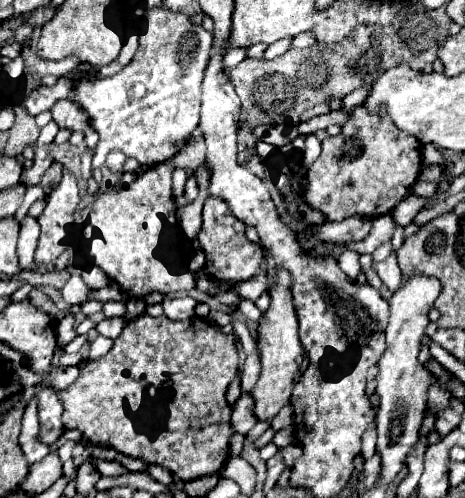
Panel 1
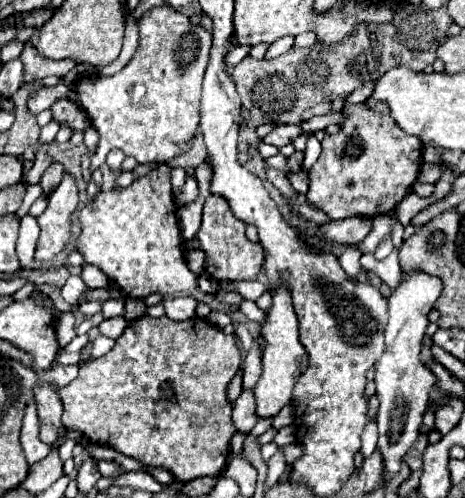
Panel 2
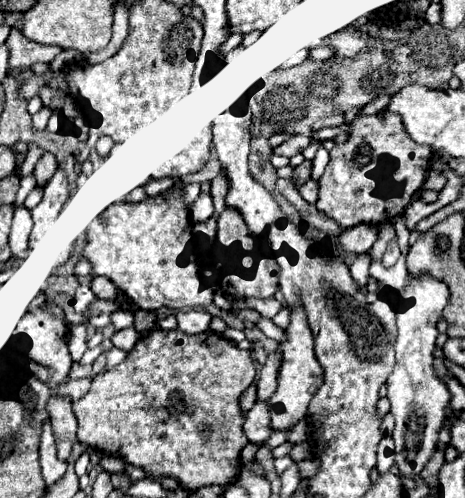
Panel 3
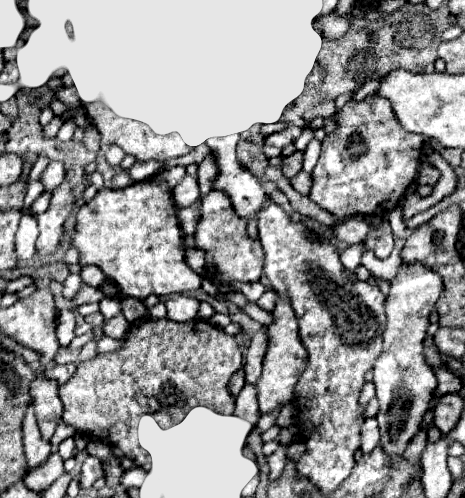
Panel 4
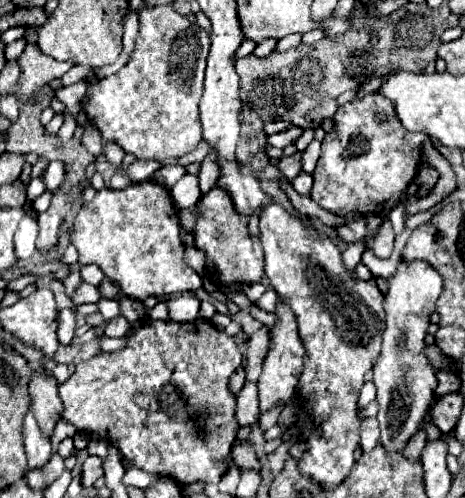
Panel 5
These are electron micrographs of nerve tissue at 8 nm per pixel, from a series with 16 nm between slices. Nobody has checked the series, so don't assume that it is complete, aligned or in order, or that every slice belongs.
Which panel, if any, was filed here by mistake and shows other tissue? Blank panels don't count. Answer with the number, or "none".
none

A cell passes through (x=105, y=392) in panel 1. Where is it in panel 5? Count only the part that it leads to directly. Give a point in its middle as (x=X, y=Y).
(x=166, y=397)

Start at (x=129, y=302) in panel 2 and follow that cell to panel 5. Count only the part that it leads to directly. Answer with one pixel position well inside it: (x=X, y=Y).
(x=133, y=311)

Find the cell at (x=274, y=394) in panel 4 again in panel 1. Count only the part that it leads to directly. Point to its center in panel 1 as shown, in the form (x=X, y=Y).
(x=283, y=358)

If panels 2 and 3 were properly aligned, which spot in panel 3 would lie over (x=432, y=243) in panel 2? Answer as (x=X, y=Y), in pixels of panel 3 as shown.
(x=437, y=248)

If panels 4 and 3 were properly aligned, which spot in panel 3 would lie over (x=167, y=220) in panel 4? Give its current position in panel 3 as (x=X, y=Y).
(x=182, y=236)

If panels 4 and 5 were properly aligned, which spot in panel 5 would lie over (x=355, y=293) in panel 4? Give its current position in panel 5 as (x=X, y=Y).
(x=355, y=293)

